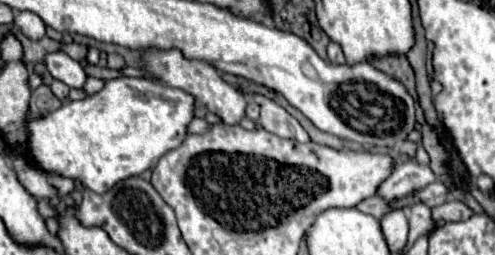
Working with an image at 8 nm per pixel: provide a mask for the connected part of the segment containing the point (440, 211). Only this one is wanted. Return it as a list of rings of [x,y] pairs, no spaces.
[[[444,202],[442,206],[432,208],[432,218],[444,220],[444,222],[460,222],[460,220],[468,220],[474,212],[464,204],[464,202]]]

